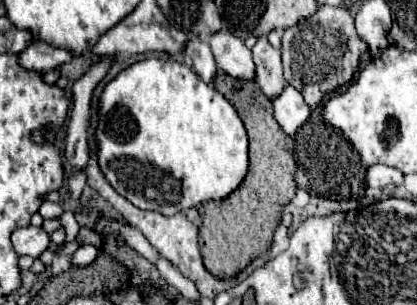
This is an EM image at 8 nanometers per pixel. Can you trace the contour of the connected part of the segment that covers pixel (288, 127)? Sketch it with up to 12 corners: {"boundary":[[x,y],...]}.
{"boundary":[[285,86],[275,118],[291,138],[311,116],[301,92]]}

